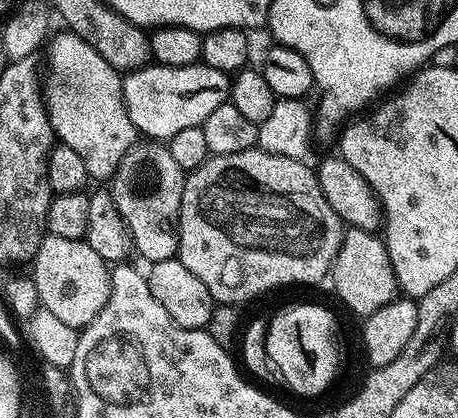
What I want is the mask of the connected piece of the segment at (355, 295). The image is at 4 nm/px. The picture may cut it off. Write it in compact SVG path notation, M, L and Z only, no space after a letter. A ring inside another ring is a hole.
M348 228L344 241L332 264L330 281L336 287L336 296L360 318L367 318L397 299L398 285L394 266L390 262L388 246L376 232L367 232L361 228Z

